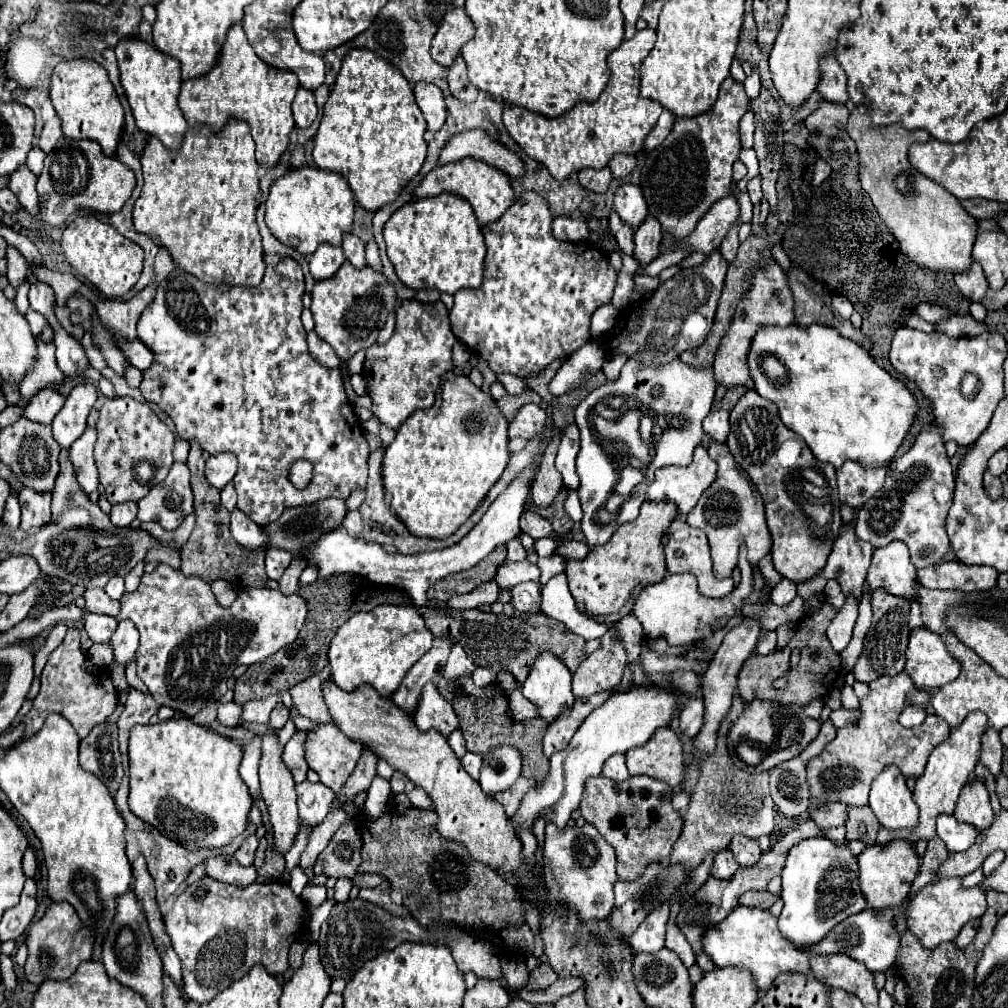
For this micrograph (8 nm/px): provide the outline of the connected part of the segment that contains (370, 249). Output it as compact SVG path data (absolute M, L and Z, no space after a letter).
M370 240L366 244L366 260L368 264L374 268L374 270L382 270L382 264L380 264L380 256L378 256L378 246L374 240Z

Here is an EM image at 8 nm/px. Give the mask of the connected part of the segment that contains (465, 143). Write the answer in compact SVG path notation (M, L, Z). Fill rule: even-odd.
M482 128L454 134L442 148L438 166L462 160L466 156L484 160L484 162L500 168L502 172L506 172L510 178L522 178L522 160L506 146L492 140L490 134L486 134L486 130L482 130Z

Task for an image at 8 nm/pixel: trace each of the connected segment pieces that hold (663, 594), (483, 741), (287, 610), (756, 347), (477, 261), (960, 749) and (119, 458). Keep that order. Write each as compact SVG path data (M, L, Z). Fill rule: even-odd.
M744 546L740 550L740 566L742 566L740 584L726 598L720 598L720 600L700 598L696 578L692 574L666 576L662 582L646 586L636 598L634 610L632 610L644 628L644 636L648 640L664 638L670 646L686 646L686 644L694 644L698 640L710 638L714 632L724 628L730 618L742 614L742 606L746 598L750 598L756 592L754 590L754 568L750 566L746 558Z
M470 676L460 678L460 688L456 692L456 700L454 700L454 710L456 716L460 720L460 730L466 738L466 748L470 752L478 752L480 756L486 756L488 750L496 744L512 744L518 746L524 754L524 766L522 766L522 774L526 778L534 778L534 780L542 780L548 772L548 758L542 752L542 736L548 728L548 722L542 722L542 718L534 718L534 720L514 720L508 716L506 706L508 706L508 698L504 692L500 692L500 688L496 684L490 684L486 688L474 688L470 682Z
M164 564L156 566L150 574L144 574L138 590L124 594L120 602L122 610L116 620L128 618L140 632L140 646L136 654L138 676L160 706L170 706L184 712L186 716L194 716L206 704L218 702L226 694L224 678L230 678L236 666L262 662L264 658L294 642L308 614L308 606L302 596L284 596L280 590L272 588L242 590L230 608L222 608L206 582L200 578L188 578L180 570Z
M790 324L786 328L762 326L752 338L752 346L748 352L748 370L754 382L754 390L762 398L778 406L780 420L784 422L784 426L802 436L818 460L828 462L834 468L842 468L846 460L858 460L866 468L888 466L898 446L906 438L906 432L910 430L910 424L916 414L916 400L908 392L908 388L900 380L892 378L884 368L880 368L862 346L858 346L850 338L840 336L838 330L830 326L820 324L812 324L808 328L802 328L798 324ZM764 356L776 356L778 362L786 368L788 374L784 382L772 380L764 374L762 370Z
M446 192L404 204L386 222L384 240L388 258L408 288L438 288L440 292L454 294L460 288L478 288L482 284L484 236L472 206L456 194Z
M970 712L966 716L966 720L962 722L962 726L958 726L956 730L952 730L950 738L946 742L942 742L928 758L926 770L924 774L916 780L916 788L912 792L914 802L918 804L918 824L914 828L904 828L898 832L890 832L886 828L882 828L878 832L878 842L890 842L896 838L904 838L910 840L912 844L916 844L918 840L932 840L936 838L936 818L938 814L954 814L954 806L960 794L960 788L968 782L968 776L972 774L976 760L978 760L978 750L980 750L980 736L986 730L986 716L982 712Z
M130 396L106 400L106 404L100 408L100 420L98 420L98 440L94 446L94 458L100 474L100 484L104 486L106 498L110 504L124 504L124 502L138 502L142 496L146 496L156 484L160 484L170 466L172 450L174 450L174 434L168 430L168 426L148 408L146 402L136 402ZM148 462L152 466L150 476L142 478L134 474L136 464Z

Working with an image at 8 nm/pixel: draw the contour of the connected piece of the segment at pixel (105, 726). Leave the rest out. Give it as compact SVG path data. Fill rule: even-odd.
M106 720L80 742L80 766L96 774L114 794L124 778L122 756L118 750L118 726L112 720Z

